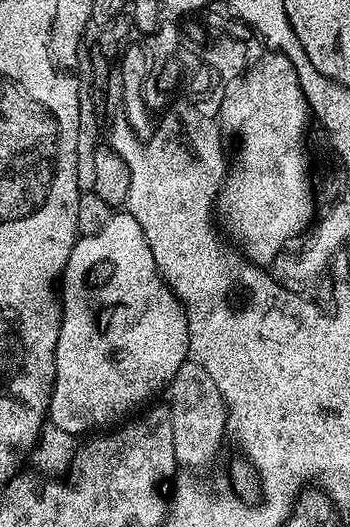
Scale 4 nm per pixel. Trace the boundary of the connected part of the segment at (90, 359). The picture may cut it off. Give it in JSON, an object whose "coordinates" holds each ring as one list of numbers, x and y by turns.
{"coordinates":[[113,213,98,233,77,238,70,261,66,261,58,294,62,310,56,346,56,380,48,402,48,419,58,429,74,437,84,437,119,424,155,391,163,392,174,373,189,362,188,318,184,306,160,276,146,233,142,233,142,225,132,215]]}

